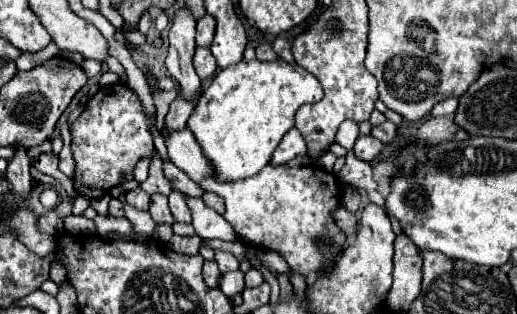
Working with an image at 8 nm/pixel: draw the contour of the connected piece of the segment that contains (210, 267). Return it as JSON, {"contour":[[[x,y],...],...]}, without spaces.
{"contour":[[[206,261],[204,263],[204,281],[208,287],[218,287],[218,275],[220,275],[220,271],[218,271],[216,261]]]}

